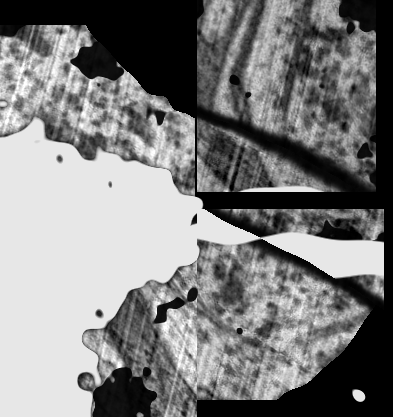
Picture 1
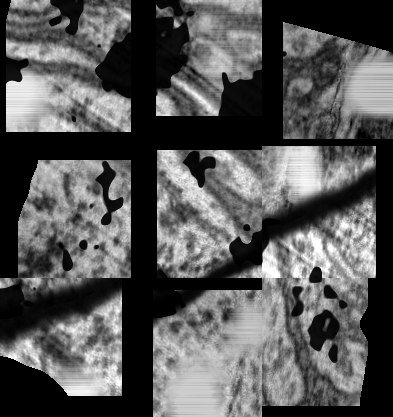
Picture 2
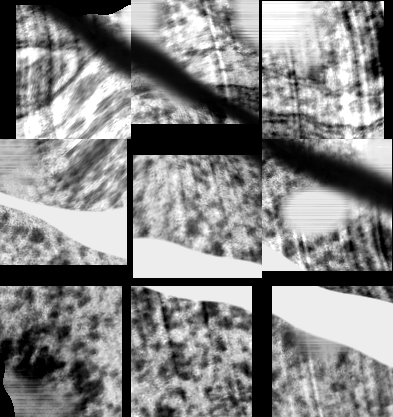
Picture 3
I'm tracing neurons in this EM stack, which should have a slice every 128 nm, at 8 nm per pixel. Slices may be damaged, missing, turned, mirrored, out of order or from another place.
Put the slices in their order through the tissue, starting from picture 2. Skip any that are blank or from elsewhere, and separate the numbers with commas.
2, 1, 3

